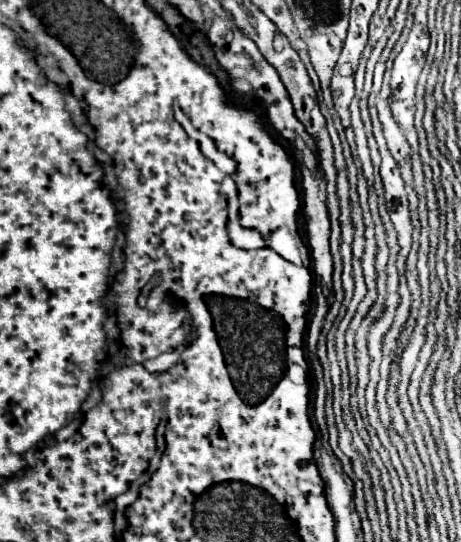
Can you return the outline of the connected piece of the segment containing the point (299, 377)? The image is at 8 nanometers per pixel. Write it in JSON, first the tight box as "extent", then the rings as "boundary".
{"extent":[288,365,308,384],"boundary":[[[292,365],[288,368],[288,378],[299,384],[308,383],[307,370],[298,365]]]}

